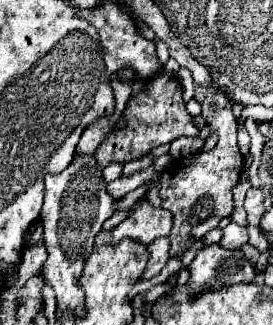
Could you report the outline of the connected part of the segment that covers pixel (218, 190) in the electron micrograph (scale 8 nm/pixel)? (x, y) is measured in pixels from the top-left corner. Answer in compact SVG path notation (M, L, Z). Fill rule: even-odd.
M197 87L195 99L203 109L203 119L217 133L219 141L211 151L195 153L187 159L173 161L173 171L165 171L159 177L159 197L161 207L173 213L173 229L169 233L169 253L171 257L181 257L197 239L201 239L207 231L215 229L223 217L233 213L233 187L239 183L245 163L237 147L237 121L231 111L231 103L225 95L209 89Z

